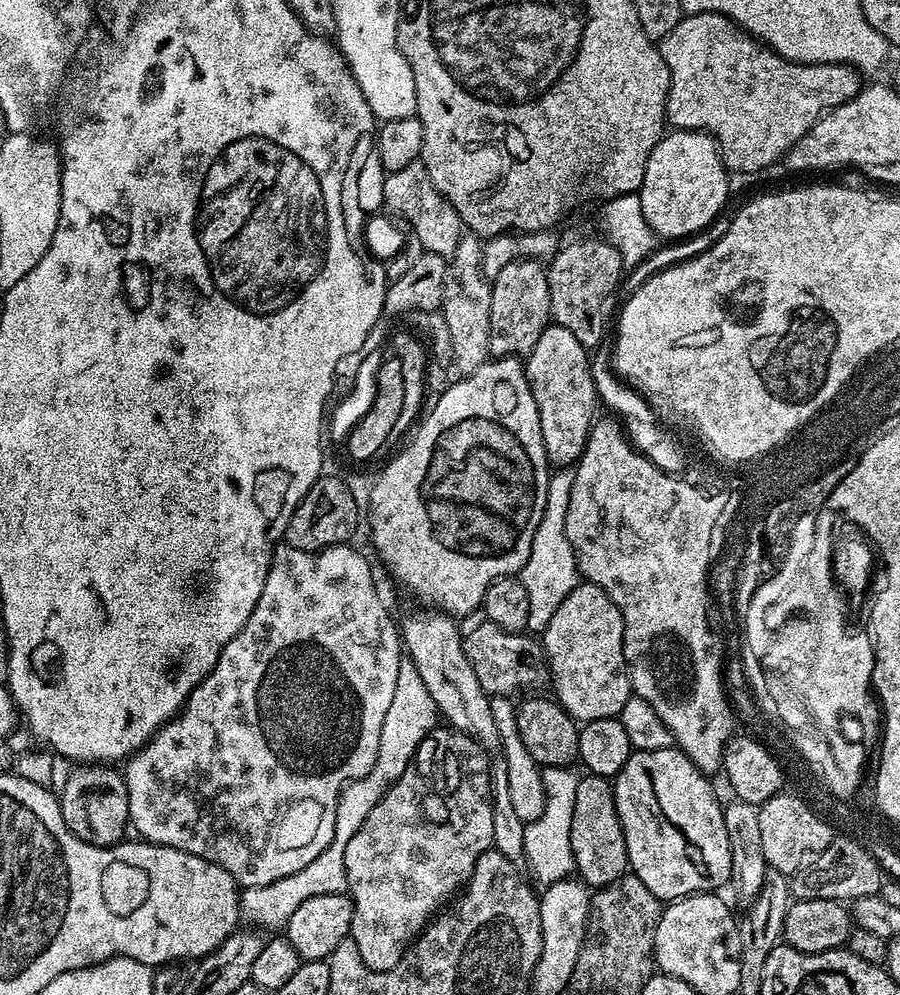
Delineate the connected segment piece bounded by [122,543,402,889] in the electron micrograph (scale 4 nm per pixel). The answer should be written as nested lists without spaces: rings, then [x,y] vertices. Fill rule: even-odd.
[[[347,543],[317,552],[289,546],[280,546],[273,551],[262,594],[250,618],[246,618],[246,626],[242,626],[239,634],[226,642],[212,673],[188,695],[178,718],[162,725],[144,747],[127,757],[123,765],[124,785],[128,788],[128,818],[131,827],[141,835],[142,841],[211,860],[213,864],[226,869],[241,889],[270,886],[270,882],[278,882],[278,878],[298,874],[302,866],[314,862],[314,858],[318,858],[318,854],[330,846],[334,838],[340,792],[348,781],[365,776],[376,761],[382,722],[394,699],[394,686],[398,683],[398,666],[402,659],[402,641],[397,621],[394,616],[392,620],[388,613],[389,605],[378,598],[372,570],[373,565],[368,564],[367,558],[355,552]]]

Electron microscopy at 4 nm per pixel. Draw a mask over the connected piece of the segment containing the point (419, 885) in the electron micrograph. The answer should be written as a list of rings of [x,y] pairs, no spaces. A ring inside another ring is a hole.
[[[451,726],[433,728],[418,746],[414,763],[386,790],[374,810],[366,814],[358,834],[350,838],[350,846],[346,846],[347,895],[352,898],[350,935],[370,970],[385,972],[398,966],[409,944],[467,885],[478,858],[492,848],[494,818],[488,762],[484,749],[466,734]]]

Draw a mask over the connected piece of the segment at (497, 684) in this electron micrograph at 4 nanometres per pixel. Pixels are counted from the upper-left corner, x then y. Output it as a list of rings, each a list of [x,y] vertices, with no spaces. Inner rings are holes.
[[[481,622],[474,625],[469,632],[467,629],[462,639],[466,658],[474,674],[478,674],[478,682],[488,697],[508,696],[511,692],[526,687],[527,684],[549,683],[548,658],[544,655],[543,643],[535,635],[507,632],[497,624]]]

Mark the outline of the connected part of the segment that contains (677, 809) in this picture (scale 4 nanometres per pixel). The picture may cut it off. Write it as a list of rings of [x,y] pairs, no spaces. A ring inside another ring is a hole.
[[[675,746],[649,752],[633,751],[626,766],[614,777],[616,813],[626,838],[631,875],[642,878],[646,890],[662,902],[675,902],[693,894],[712,894],[731,881],[730,838],[726,836],[724,809],[708,780],[711,779],[699,772],[692,759]]]

